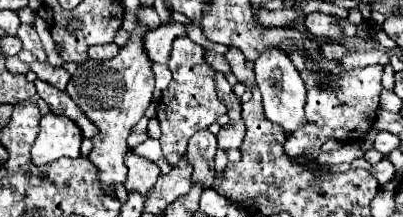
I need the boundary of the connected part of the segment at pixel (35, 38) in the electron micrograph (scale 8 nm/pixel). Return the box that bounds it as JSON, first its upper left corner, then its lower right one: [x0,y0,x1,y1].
[17,25,45,61]

